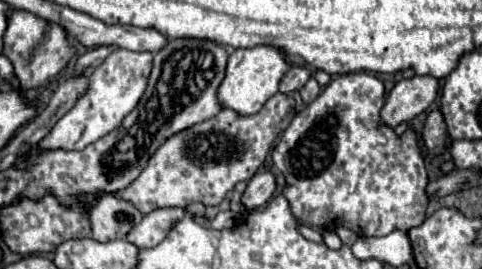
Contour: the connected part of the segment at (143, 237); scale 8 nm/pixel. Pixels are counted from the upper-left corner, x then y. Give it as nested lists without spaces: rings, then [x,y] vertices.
[[[161,208],[151,214],[147,214],[141,224],[137,224],[129,234],[127,242],[131,242],[137,248],[153,248],[159,244],[167,232],[173,228],[175,222],[183,218],[183,208]]]

